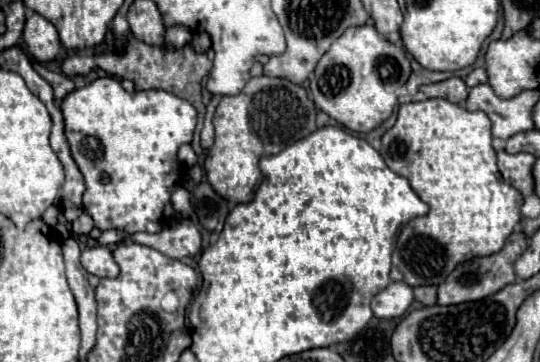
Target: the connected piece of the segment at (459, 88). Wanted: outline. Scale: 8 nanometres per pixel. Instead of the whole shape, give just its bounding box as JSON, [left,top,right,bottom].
[420,76,468,104]

